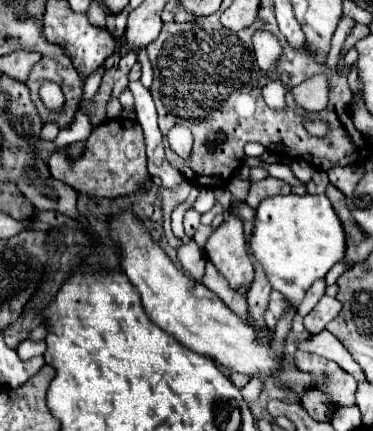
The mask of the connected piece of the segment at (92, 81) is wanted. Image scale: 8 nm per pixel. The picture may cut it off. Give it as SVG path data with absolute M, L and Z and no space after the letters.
M101 65L95 73L91 73L91 75L87 77L87 81L85 81L85 93L83 93L83 99L91 99L91 97L97 93L103 73L105 73L105 65Z

